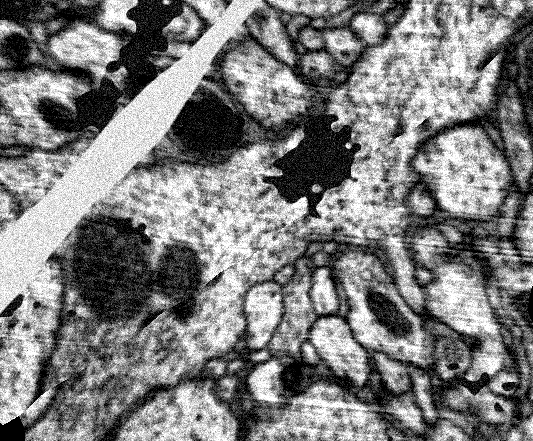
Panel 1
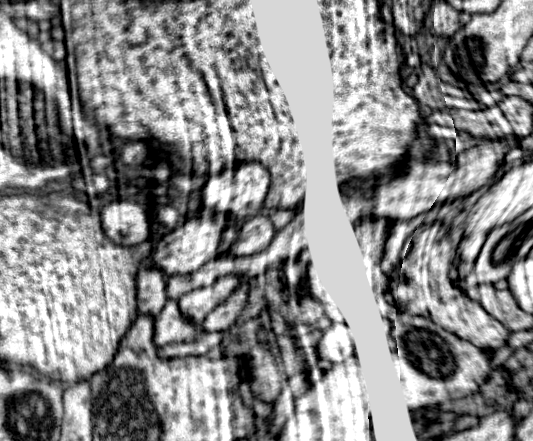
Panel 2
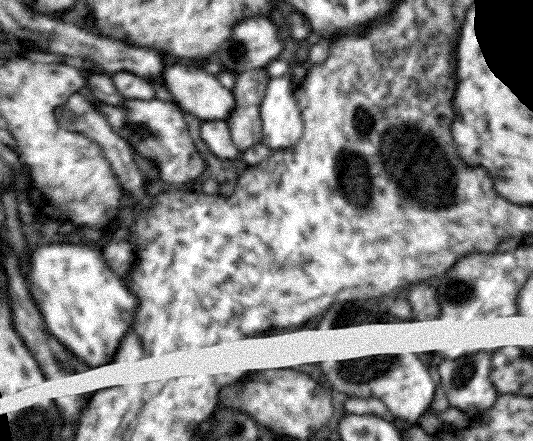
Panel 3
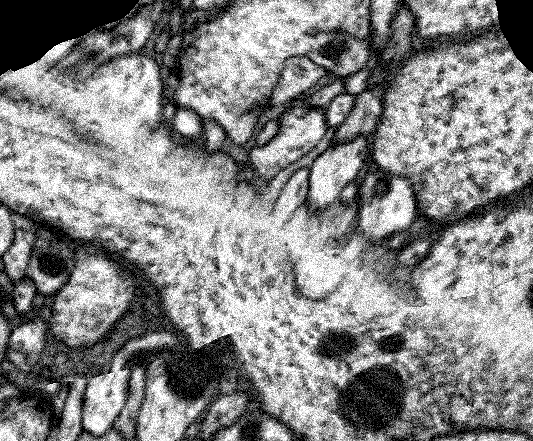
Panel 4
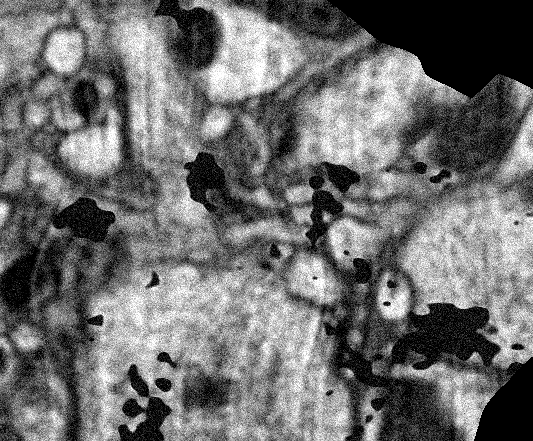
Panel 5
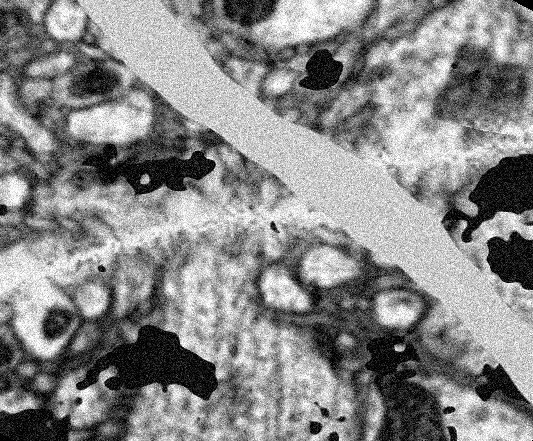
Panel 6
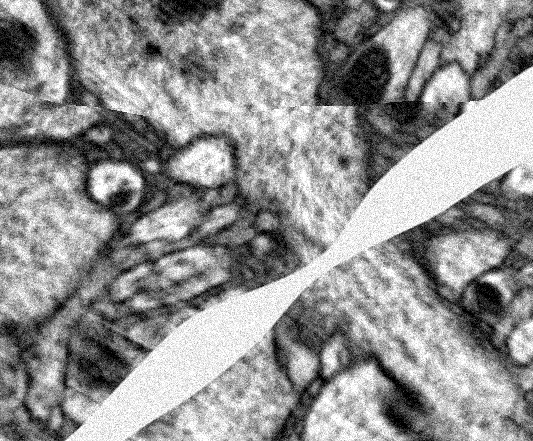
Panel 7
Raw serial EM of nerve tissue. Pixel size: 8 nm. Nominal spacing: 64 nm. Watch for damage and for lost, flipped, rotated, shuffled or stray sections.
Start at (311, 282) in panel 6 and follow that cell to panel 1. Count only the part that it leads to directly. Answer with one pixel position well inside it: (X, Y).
(335, 342)

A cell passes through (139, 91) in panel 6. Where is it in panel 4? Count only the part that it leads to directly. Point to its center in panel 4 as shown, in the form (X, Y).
(85, 309)

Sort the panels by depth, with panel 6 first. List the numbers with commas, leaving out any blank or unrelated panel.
6, 2, 5, 7, 4, 3, 1

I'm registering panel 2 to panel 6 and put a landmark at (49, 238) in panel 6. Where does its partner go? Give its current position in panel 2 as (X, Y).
(500, 68)

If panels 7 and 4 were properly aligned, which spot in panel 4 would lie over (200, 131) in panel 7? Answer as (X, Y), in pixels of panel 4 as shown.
(327, 301)

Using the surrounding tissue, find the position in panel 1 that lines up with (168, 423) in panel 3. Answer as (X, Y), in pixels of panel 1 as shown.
(380, 88)

